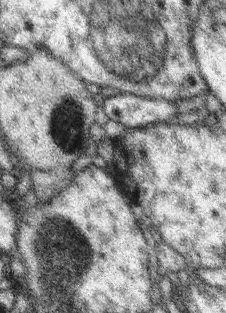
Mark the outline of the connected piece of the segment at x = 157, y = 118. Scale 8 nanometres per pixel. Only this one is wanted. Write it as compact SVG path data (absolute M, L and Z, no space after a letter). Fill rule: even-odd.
M116 93L105 98L100 108L107 120L135 129L164 123L178 114L176 105L166 99L142 98L135 94Z

